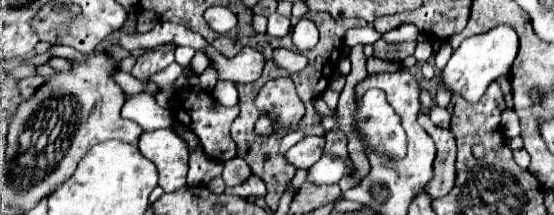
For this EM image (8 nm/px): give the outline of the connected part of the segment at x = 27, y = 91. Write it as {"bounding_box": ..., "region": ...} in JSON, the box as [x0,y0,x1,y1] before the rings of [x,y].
{"bounding_box":[21,75,47,99],"region":[[[35,75],[35,77],[25,77],[21,79],[21,95],[25,99],[31,99],[35,95],[35,91],[47,81],[47,77],[41,77],[41,75]]]}

